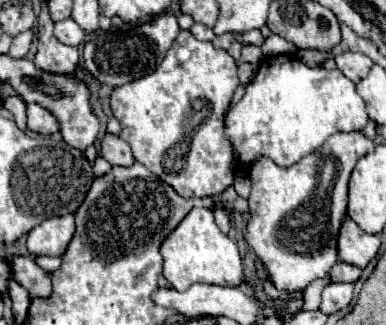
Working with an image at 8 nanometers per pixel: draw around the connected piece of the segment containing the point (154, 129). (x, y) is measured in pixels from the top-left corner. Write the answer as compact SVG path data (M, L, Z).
M180 31L154 73L116 87L110 97L112 113L122 127L120 139L132 147L134 159L148 167L164 183L172 185L176 193L186 199L218 195L232 185L236 177L232 167L232 145L224 135L224 113L240 85L236 69L236 61L226 49L214 49L212 43L198 41L190 31Z

